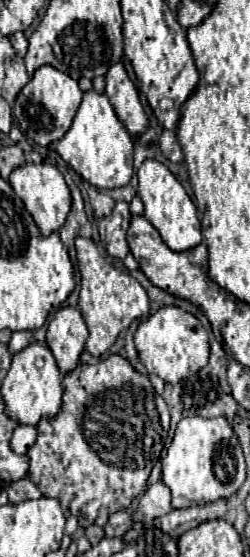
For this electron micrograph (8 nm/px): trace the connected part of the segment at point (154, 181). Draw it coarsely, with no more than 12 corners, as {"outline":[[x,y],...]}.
{"outline":[[166,165],[138,169],[144,217],[170,249],[202,241],[196,207]]}

